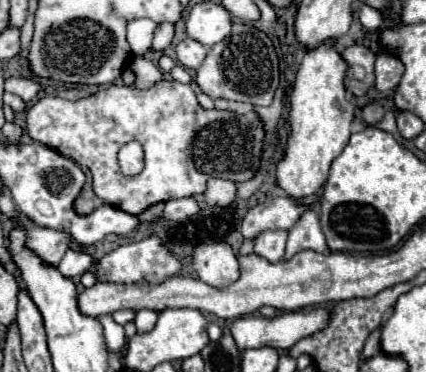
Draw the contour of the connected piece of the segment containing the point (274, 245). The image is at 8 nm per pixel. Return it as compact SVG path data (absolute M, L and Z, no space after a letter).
M265 230L255 238L255 254L267 258L269 262L277 262L285 256L287 230Z

